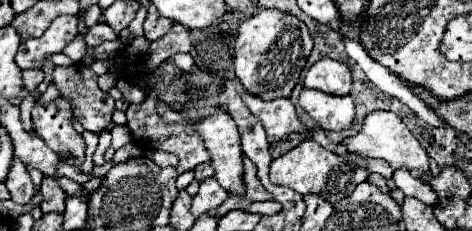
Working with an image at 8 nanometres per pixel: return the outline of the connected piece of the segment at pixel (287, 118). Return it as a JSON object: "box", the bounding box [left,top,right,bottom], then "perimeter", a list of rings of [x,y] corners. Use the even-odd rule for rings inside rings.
{"box":[241,91,309,143],"perimeter":[[[241,91],[241,99],[249,107],[249,111],[255,115],[255,119],[261,121],[261,125],[267,131],[267,139],[271,143],[287,141],[291,133],[299,133],[307,137],[309,129],[295,115],[295,107],[289,99],[279,97],[279,99],[265,101],[247,91]]]}

